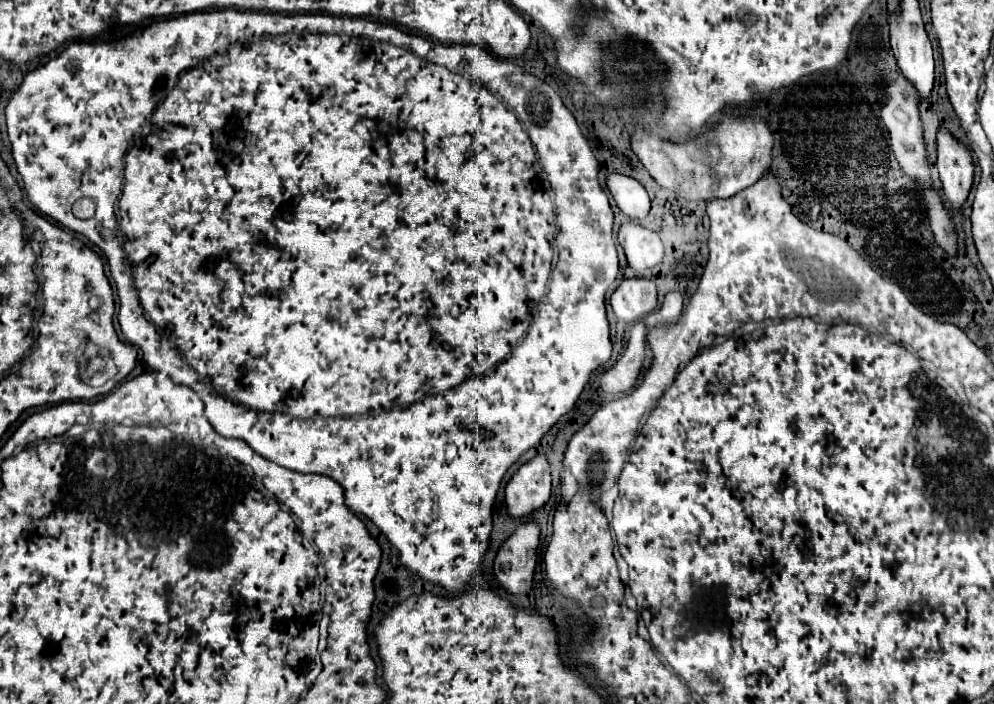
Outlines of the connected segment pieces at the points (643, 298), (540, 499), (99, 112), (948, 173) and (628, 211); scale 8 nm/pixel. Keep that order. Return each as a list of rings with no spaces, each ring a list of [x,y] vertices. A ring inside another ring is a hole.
[[[628,278],[610,296],[618,320],[630,324],[656,310],[656,286],[648,278]]]
[[[540,454],[526,462],[506,486],[506,512],[512,520],[540,510],[550,498],[550,468],[546,456]]]
[[[218,10],[218,12],[192,12],[192,14],[182,14],[182,16],[176,16],[176,18],[170,18],[170,20],[162,20],[162,22],[154,22],[154,24],[150,24],[150,26],[148,26],[148,28],[144,28],[144,30],[142,30],[142,32],[136,32],[136,34],[134,34],[134,36],[130,36],[130,38],[124,38],[124,40],[118,40],[118,42],[72,42],[72,44],[70,44],[70,46],[68,46],[68,48],[66,48],[66,50],[64,50],[64,52],[62,52],[62,54],[58,54],[58,56],[56,56],[56,58],[52,58],[52,60],[50,60],[50,62],[48,62],[48,64],[44,64],[44,66],[40,66],[40,68],[36,68],[36,70],[32,70],[32,72],[28,72],[28,74],[26,74],[26,78],[24,78],[24,82],[22,82],[22,86],[20,86],[20,88],[18,88],[18,90],[16,90],[16,94],[14,94],[14,96],[12,96],[12,100],[10,100],[10,102],[8,102],[8,106],[6,106],[6,124],[8,124],[8,136],[10,136],[10,142],[12,142],[12,154],[14,154],[14,160],[16,160],[16,166],[18,166],[18,172],[20,172],[20,176],[22,176],[22,180],[24,180],[24,186],[26,186],[26,192],[28,192],[28,200],[30,200],[30,202],[32,202],[32,206],[36,206],[36,208],[38,208],[38,210],[40,210],[40,212],[42,212],[42,214],[46,214],[46,216],[48,216],[48,218],[52,218],[52,220],[56,220],[56,222],[58,222],[58,224],[62,224],[62,226],[66,226],[66,228],[70,228],[70,230],[74,230],[74,232],[78,232],[78,234],[82,234],[82,236],[86,236],[86,238],[88,238],[88,240],[90,240],[90,242],[94,242],[94,244],[96,244],[96,246],[98,246],[98,248],[100,248],[100,250],[102,250],[102,252],[104,252],[104,256],[106,256],[106,258],[108,258],[108,266],[110,266],[110,274],[111,274],[111,276],[112,276],[112,278],[113,278],[113,281],[114,281],[114,283],[115,283],[115,285],[116,285],[116,287],[117,287],[117,293],[118,293],[118,298],[120,298],[120,310],[118,310],[118,322],[120,322],[120,328],[122,328],[122,334],[124,334],[124,338],[126,338],[126,340],[128,340],[128,342],[130,342],[130,344],[132,344],[132,346],[136,346],[136,348],[140,348],[140,350],[142,350],[142,354],[144,354],[144,362],[146,362],[146,364],[148,364],[148,366],[150,366],[150,368],[152,368],[152,370],[156,370],[156,372],[158,372],[158,370],[164,370],[164,372],[168,372],[168,376],[170,376],[170,378],[172,378],[172,382],[176,382],[176,384],[184,384],[184,386],[188,386],[188,388],[192,388],[192,390],[196,390],[196,392],[198,392],[198,394],[200,394],[200,396],[202,396],[202,400],[204,400],[204,404],[206,404],[206,418],[208,418],[208,422],[210,422],[210,424],[212,424],[212,428],[214,428],[214,430],[216,430],[216,432],[218,432],[218,434],[220,434],[220,436],[224,436],[224,438],[240,438],[240,440],[244,440],[244,442],[246,442],[246,444],[248,444],[248,446],[250,446],[250,448],[252,448],[252,450],[254,450],[254,452],[258,452],[258,454],[260,454],[260,456],[264,456],[264,458],[266,458],[266,460],[270,460],[270,462],[274,462],[274,464],[280,464],[280,466],[284,466],[284,468],[288,468],[288,470],[294,470],[294,472],[302,472],[302,474],[326,474],[326,476],[330,476],[330,478],[334,478],[334,480],[336,480],[336,482],[338,482],[338,484],[340,484],[340,486],[342,486],[342,488],[344,488],[344,492],[346,492],[346,506],[348,506],[348,508],[350,508],[350,510],[354,510],[354,512],[360,512],[360,514],[364,514],[364,516],[368,516],[368,518],[370,518],[370,520],[372,520],[372,522],[374,522],[374,524],[376,524],[376,526],[378,526],[378,530],[380,530],[380,532],[382,532],[382,534],[384,534],[384,536],[386,536],[386,538],[388,538],[388,540],[390,540],[390,544],[394,544],[394,546],[396,546],[396,548],[398,548],[398,550],[400,550],[400,562],[402,562],[402,566],[404,566],[404,568],[406,568],[406,570],[410,570],[410,572],[414,572],[414,574],[418,574],[418,576],[420,576],[420,578],[422,578],[422,580],[426,580],[426,582],[432,582],[432,584],[438,584],[438,586],[442,586],[442,588],[446,588],[446,590],[448,590],[448,592],[454,592],[454,594],[458,594],[458,592],[466,592],[466,590],[468,590],[468,588],[470,588],[470,586],[472,586],[472,582],[473,582],[473,581],[474,581],[474,577],[475,577],[475,576],[476,576],[476,575],[477,575],[477,574],[478,574],[478,573],[479,573],[479,570],[480,570],[480,565],[481,565],[481,560],[482,560],[482,558],[483,558],[483,556],[484,556],[484,554],[486,554],[486,550],[488,550],[488,540],[490,540],[490,532],[492,532],[492,506],[494,506],[494,500],[496,500],[496,492],[498,492],[498,486],[500,486],[500,482],[502,482],[502,478],[504,478],[504,474],[506,474],[506,470],[508,470],[508,468],[510,468],[510,464],[514,464],[514,462],[516,462],[516,460],[518,460],[518,458],[520,458],[520,454],[522,454],[522,452],[526,452],[526,450],[530,450],[530,448],[534,448],[534,446],[538,446],[538,442],[540,442],[540,438],[542,438],[542,436],[544,436],[544,434],[546,434],[546,432],[548,432],[548,430],[550,430],[550,428],[552,428],[552,426],[554,426],[554,424],[556,424],[556,422],[558,422],[558,420],[560,420],[560,418],[562,418],[562,416],[564,416],[564,414],[568,414],[568,412],[570,412],[570,410],[572,410],[572,408],[574,408],[574,404],[576,404],[576,400],[578,400],[578,396],[580,396],[580,392],[582,392],[582,390],[584,390],[584,386],[586,386],[586,382],[588,382],[588,378],[590,378],[590,374],[592,374],[592,372],[594,372],[594,370],[596,370],[596,368],[598,368],[598,366],[602,366],[602,364],[606,364],[606,362],[608,362],[608,360],[610,360],[610,354],[612,354],[612,342],[610,342],[610,328],[608,328],[608,320],[606,320],[606,306],[604,306],[604,300],[606,300],[606,298],[604,298],[604,296],[606,296],[606,290],[608,290],[608,286],[610,286],[610,284],[612,284],[612,282],[614,282],[614,280],[616,280],[616,276],[618,276],[618,254],[616,254],[616,246],[614,246],[614,238],[612,238],[612,226],[614,226],[614,214],[612,214],[612,208],[610,208],[610,204],[608,204],[608,196],[606,196],[606,192],[604,192],[604,188],[602,188],[602,186],[600,186],[600,182],[598,182],[598,170],[600,170],[600,164],[598,164],[598,160],[596,160],[596,156],[594,156],[594,152],[592,152],[592,148],[590,148],[590,144],[588,144],[588,140],[586,140],[586,138],[584,138],[584,134],[582,134],[582,132],[580,132],[580,128],[578,128],[578,124],[576,124],[576,118],[574,118],[574,116],[572,116],[572,114],[570,114],[570,112],[568,112],[568,110],[566,110],[566,106],[564,106],[564,104],[562,104],[562,100],[560,100],[560,96],[558,96],[558,94],[556,94],[556,92],[554,92],[554,90],[552,90],[552,88],[550,88],[550,86],[548,86],[548,84],[546,84],[546,82],[542,82],[542,80],[538,80],[538,78],[534,78],[534,76],[530,76],[530,74],[528,74],[528,72],[524,72],[524,70],[518,70],[518,66],[514,66],[514,64],[512,64],[512,62],[504,62],[504,60],[500,60],[500,58],[496,58],[496,56],[492,56],[492,54],[488,54],[488,52],[486,52],[486,50],[484,50],[484,48],[482,48],[482,46],[440,46],[440,42],[438,42],[438,41],[436,41],[436,40],[432,40],[432,39],[430,39],[430,38],[428,38],[428,37],[425,37],[425,36],[423,36],[423,38],[422,38],[422,36],[420,36],[420,35],[419,35],[419,38],[416,38],[416,36],[410,36],[410,34],[404,34],[404,32],[402,32],[402,30],[398,30],[398,28],[394,28],[394,26],[390,26],[390,24],[382,24],[382,22],[372,22],[372,20],[366,20],[366,18],[336,18],[336,16],[326,16],[326,14],[296,14],[296,16],[284,16],[284,14],[264,14],[264,12],[236,12],[236,10]],[[148,118],[150,118],[150,132],[148,132],[148,134],[146,134],[146,136],[144,136],[144,138],[142,138],[142,142],[140,142],[140,146],[132,146],[132,148],[130,148],[130,140],[132,140],[132,138],[134,138],[134,134],[136,134],[136,132],[138,132],[138,130],[140,130],[140,128],[142,128],[142,124],[146,124],[146,122],[148,122]],[[80,198],[92,198],[92,200],[94,200],[94,204],[96,204],[96,216],[92,216],[92,218],[88,218],[88,220],[80,220],[80,218],[76,218],[76,216],[74,216],[74,214],[72,214],[72,204],[74,204],[74,202],[76,202],[76,200],[80,200]],[[156,328],[158,328],[158,330],[160,330],[160,332],[162,332],[162,334],[166,334],[166,336],[168,336],[168,338],[172,338],[172,340],[174,340],[174,344],[176,344],[176,346],[178,346],[178,348],[180,348],[180,352],[182,352],[182,354],[184,354],[184,356],[182,356],[182,354],[180,354],[180,352],[178,352],[178,350],[174,350],[174,346],[172,346],[172,344],[170,344],[170,340],[166,340],[166,338],[164,338],[164,336],[162,336],[162,334],[158,334],[158,332],[156,332]],[[472,420],[474,420],[474,422],[476,422],[476,426],[478,426],[478,428],[480,428],[480,430],[486,430],[486,432],[492,432],[492,436],[478,436],[478,433],[477,433],[477,432],[473,432],[473,433],[472,433]]]
[[[940,128],[938,132],[938,174],[942,182],[944,200],[950,212],[958,212],[972,188],[974,182],[974,166],[970,152],[964,144],[960,144],[948,130]]]
[[[610,174],[606,178],[606,186],[622,214],[626,214],[634,222],[642,222],[648,218],[650,198],[638,180],[622,174]]]

